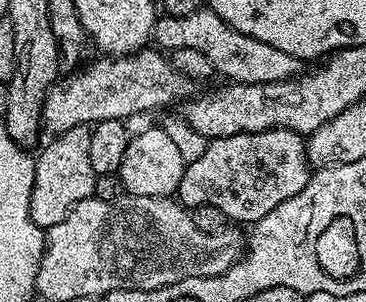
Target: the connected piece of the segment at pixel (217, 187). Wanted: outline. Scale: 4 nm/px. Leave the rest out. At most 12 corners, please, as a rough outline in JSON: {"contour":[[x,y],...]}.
{"contour":[[301,133],[213,137],[176,198],[253,224],[304,189]]}

